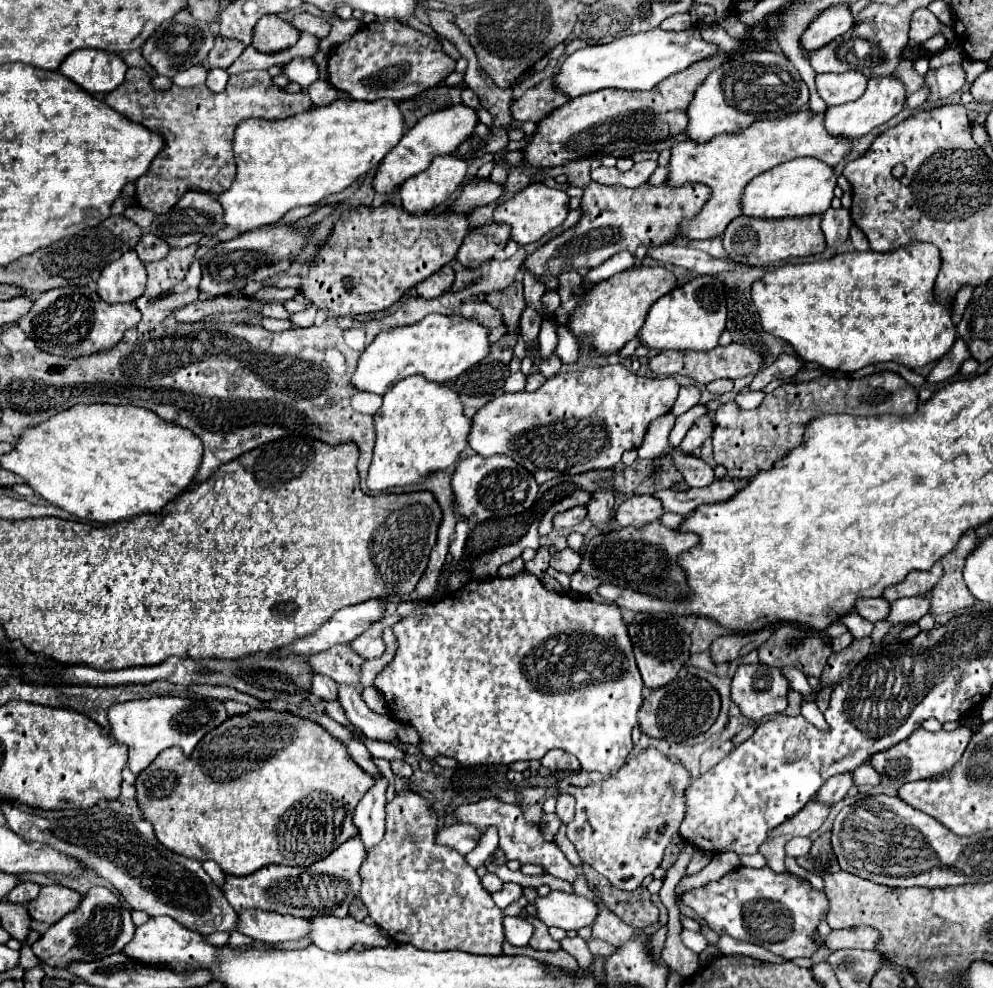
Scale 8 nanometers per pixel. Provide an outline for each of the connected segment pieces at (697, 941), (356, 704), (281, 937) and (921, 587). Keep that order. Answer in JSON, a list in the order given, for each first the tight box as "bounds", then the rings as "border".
[{"bounds":[680,928,706,954],"border":[[[682,928],[682,932],[680,932],[680,936],[682,936],[682,942],[684,942],[684,946],[688,946],[690,950],[694,950],[696,954],[700,954],[704,948],[706,948],[706,938],[702,936],[702,934],[698,934],[698,932],[692,932],[692,930],[686,930],[686,928]]]},{"bounds":[338,686,402,748],"border":[[[338,686],[338,694],[340,694],[340,704],[344,706],[350,722],[356,724],[368,738],[390,742],[396,748],[402,746],[398,738],[398,730],[402,724],[398,718],[392,718],[390,714],[372,712],[360,698],[358,688],[354,686]]]},{"bounds":[238,910,310,944],"border":[[[242,910],[238,916],[242,934],[268,944],[300,940],[310,934],[310,920],[306,918],[268,914],[262,910]]]},{"bounds":[884,562,942,602],"border":[[[936,562],[932,566],[932,570],[928,572],[912,572],[904,578],[904,582],[900,582],[900,586],[890,586],[888,590],[884,590],[884,598],[888,598],[890,602],[904,598],[904,596],[922,596],[928,594],[936,582],[942,578],[942,562]]]}]

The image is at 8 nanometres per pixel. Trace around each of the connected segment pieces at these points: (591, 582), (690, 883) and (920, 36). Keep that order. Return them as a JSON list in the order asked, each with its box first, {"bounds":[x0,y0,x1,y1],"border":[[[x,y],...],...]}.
[{"bounds":[570,572,600,596],"border":[[[574,572],[570,578],[572,578],[570,588],[576,590],[578,594],[582,594],[582,596],[588,596],[588,594],[594,592],[594,590],[598,588],[598,584],[600,584],[594,576],[590,576],[590,574],[582,574],[582,572]]]},{"bounds":[676,852,742,894],"border":[[[726,852],[726,854],[720,854],[720,856],[714,854],[712,860],[710,860],[710,864],[704,870],[700,870],[694,876],[684,876],[680,880],[680,884],[676,888],[676,894],[684,894],[690,888],[708,884],[710,880],[716,880],[716,878],[722,878],[726,872],[730,872],[730,870],[734,870],[738,866],[742,866],[742,862],[740,862],[740,856],[734,854],[734,852]]]},{"bounds":[910,8,946,42],"border":[[[918,8],[912,14],[912,22],[910,22],[910,40],[914,42],[924,42],[928,38],[932,38],[934,34],[938,34],[940,30],[946,30],[944,24],[940,24],[940,20],[928,10],[928,8]]]}]

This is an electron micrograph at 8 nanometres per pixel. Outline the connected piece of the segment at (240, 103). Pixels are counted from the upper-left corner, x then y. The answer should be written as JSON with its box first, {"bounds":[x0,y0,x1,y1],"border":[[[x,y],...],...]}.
{"bounds":[104,68,312,214],"border":[[[128,68],[124,82],[114,92],[106,94],[104,102],[118,114],[164,138],[164,148],[152,160],[148,172],[134,182],[136,202],[154,214],[170,210],[190,188],[218,196],[232,186],[236,174],[232,140],[234,130],[242,120],[280,120],[312,108],[308,94],[286,94],[272,84],[268,72],[258,70],[230,76],[226,90],[214,94],[204,84],[194,88],[172,86],[170,90],[160,92],[150,86],[150,78],[144,70]]]}

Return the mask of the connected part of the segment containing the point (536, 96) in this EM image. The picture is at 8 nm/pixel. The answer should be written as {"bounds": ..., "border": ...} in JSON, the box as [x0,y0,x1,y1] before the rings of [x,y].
{"bounds":[510,78,568,122],"border":[[[550,78],[542,80],[538,86],[526,90],[522,98],[512,102],[510,112],[512,112],[514,120],[540,122],[550,112],[554,112],[556,108],[560,108],[562,104],[568,102],[568,98],[564,98],[562,94],[556,94],[556,90],[552,90],[552,86],[548,86],[548,82],[550,82]]]}

